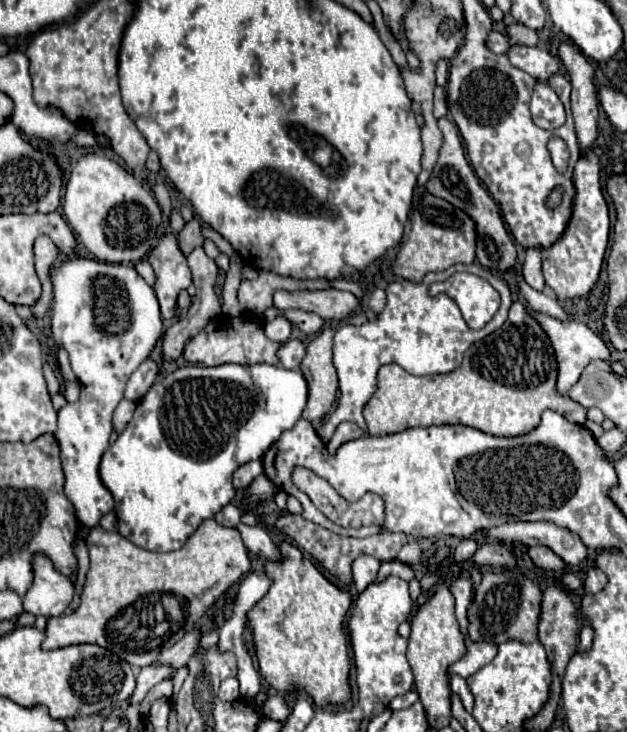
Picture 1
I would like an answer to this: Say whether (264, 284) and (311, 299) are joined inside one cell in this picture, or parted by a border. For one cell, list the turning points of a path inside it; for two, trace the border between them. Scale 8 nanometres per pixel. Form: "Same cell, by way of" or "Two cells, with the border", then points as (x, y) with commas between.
Two cells, with the border (273, 305), (273, 295), (276, 290), (284, 289), (295, 292), (298, 290), (325, 290), (327, 287), (331, 287)

